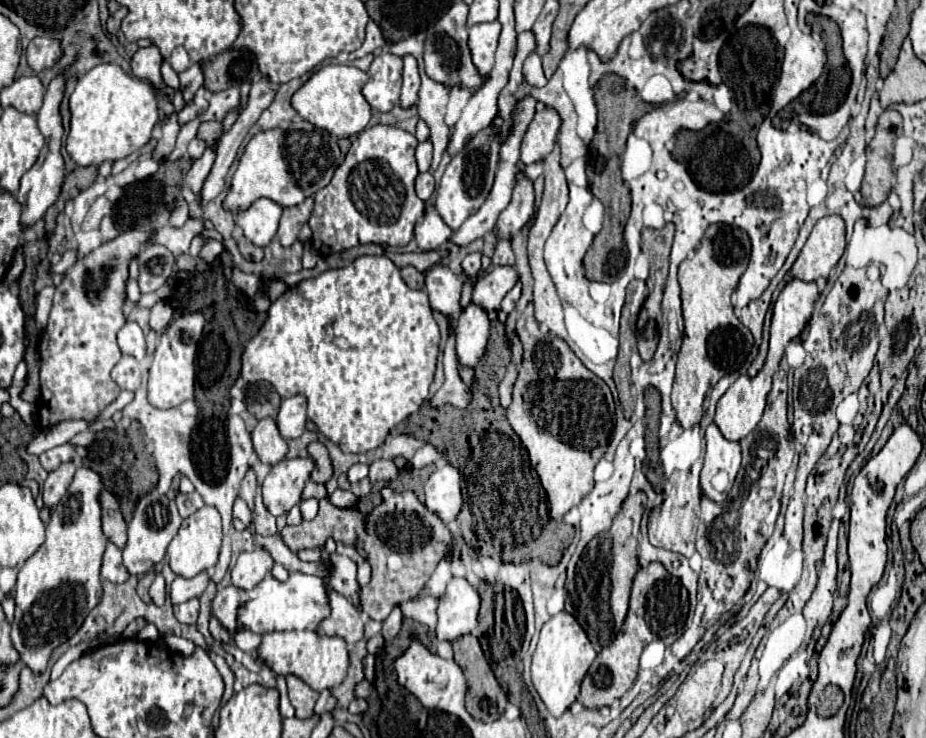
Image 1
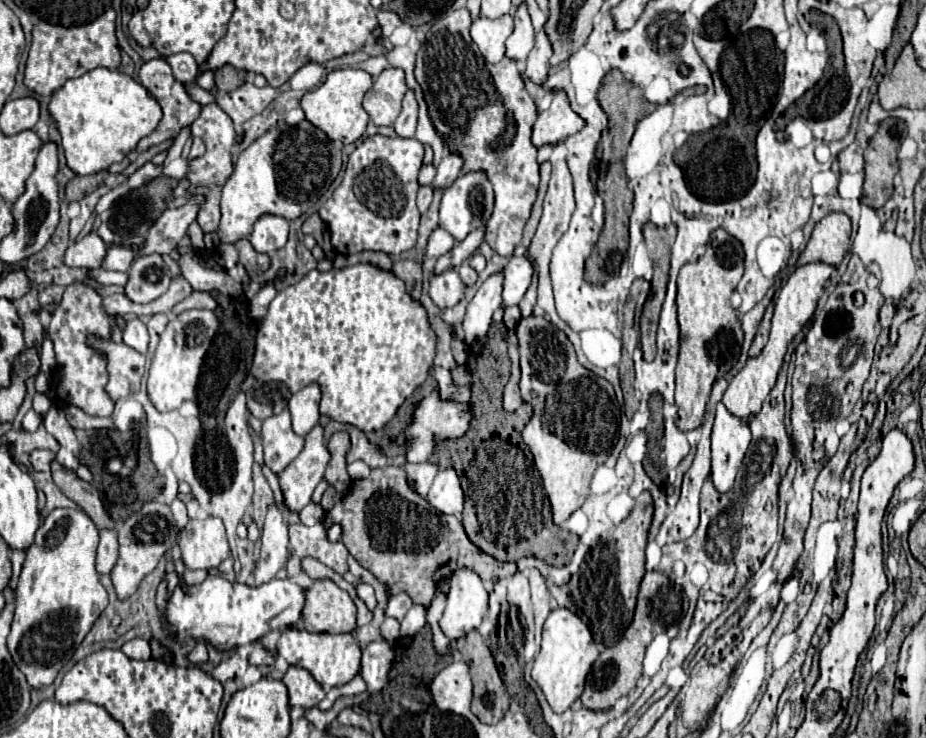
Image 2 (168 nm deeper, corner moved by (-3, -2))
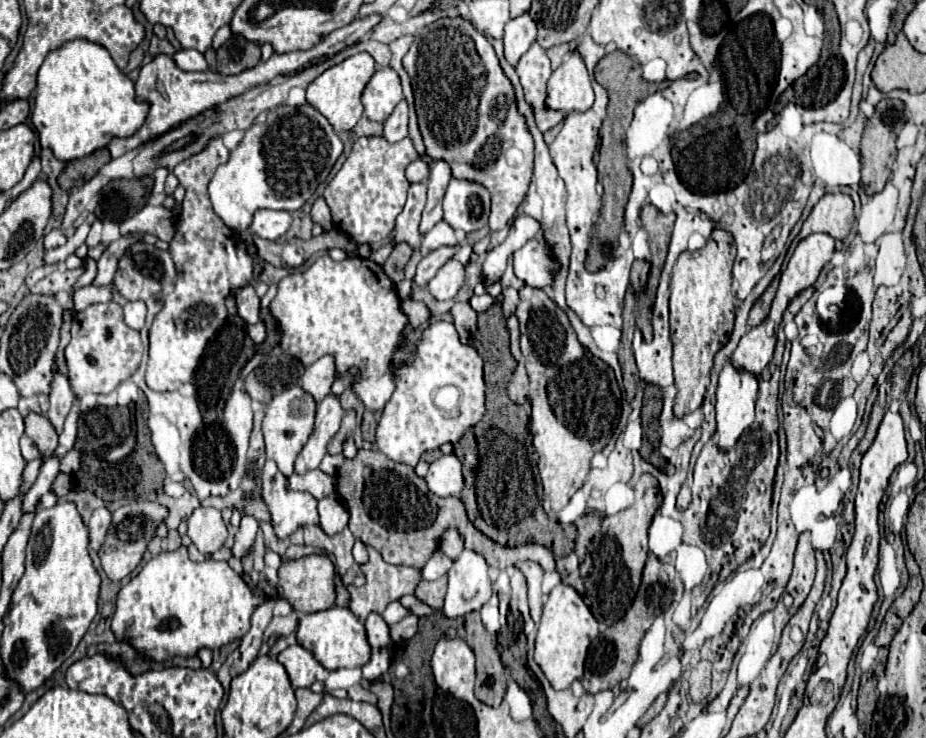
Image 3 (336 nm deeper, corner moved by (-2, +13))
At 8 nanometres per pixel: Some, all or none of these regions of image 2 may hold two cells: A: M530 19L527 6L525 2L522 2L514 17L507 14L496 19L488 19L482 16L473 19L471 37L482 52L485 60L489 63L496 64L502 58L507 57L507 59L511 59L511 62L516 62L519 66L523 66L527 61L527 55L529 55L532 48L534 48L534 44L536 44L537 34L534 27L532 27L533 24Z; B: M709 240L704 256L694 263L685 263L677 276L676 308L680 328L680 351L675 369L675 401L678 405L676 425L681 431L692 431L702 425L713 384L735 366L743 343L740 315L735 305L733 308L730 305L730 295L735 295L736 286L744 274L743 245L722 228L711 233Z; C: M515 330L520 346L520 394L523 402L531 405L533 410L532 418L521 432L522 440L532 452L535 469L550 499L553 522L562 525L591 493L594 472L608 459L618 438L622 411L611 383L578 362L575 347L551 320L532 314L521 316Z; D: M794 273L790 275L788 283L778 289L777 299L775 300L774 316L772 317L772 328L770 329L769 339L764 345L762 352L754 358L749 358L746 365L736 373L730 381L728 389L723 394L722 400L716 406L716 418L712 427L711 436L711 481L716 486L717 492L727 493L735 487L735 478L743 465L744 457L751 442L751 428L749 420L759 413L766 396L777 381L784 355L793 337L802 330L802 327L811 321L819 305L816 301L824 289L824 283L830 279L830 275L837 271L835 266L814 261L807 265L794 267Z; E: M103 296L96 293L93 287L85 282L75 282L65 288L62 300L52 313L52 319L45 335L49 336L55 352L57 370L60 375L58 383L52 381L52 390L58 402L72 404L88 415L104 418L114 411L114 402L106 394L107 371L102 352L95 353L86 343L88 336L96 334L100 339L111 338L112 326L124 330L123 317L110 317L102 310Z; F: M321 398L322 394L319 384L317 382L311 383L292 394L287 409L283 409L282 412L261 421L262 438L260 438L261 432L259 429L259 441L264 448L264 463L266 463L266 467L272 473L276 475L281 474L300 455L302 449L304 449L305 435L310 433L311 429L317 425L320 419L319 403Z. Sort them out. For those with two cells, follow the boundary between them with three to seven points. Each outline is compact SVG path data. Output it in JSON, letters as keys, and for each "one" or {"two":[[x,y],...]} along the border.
{"A":{"two":[[513,17],[514,26],[504,42],[505,56]]},"B":"one","C":"one","D":{"two":[[721,400],[731,412],[742,419],[748,420]]},"E":"one","F":{"two":[[287,407],[293,430],[304,437]]}}

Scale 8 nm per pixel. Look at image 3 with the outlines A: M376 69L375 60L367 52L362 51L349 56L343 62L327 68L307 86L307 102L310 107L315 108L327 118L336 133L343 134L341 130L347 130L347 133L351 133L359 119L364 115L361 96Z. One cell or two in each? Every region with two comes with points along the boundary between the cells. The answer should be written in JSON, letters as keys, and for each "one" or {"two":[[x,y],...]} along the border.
{"A":"one"}

